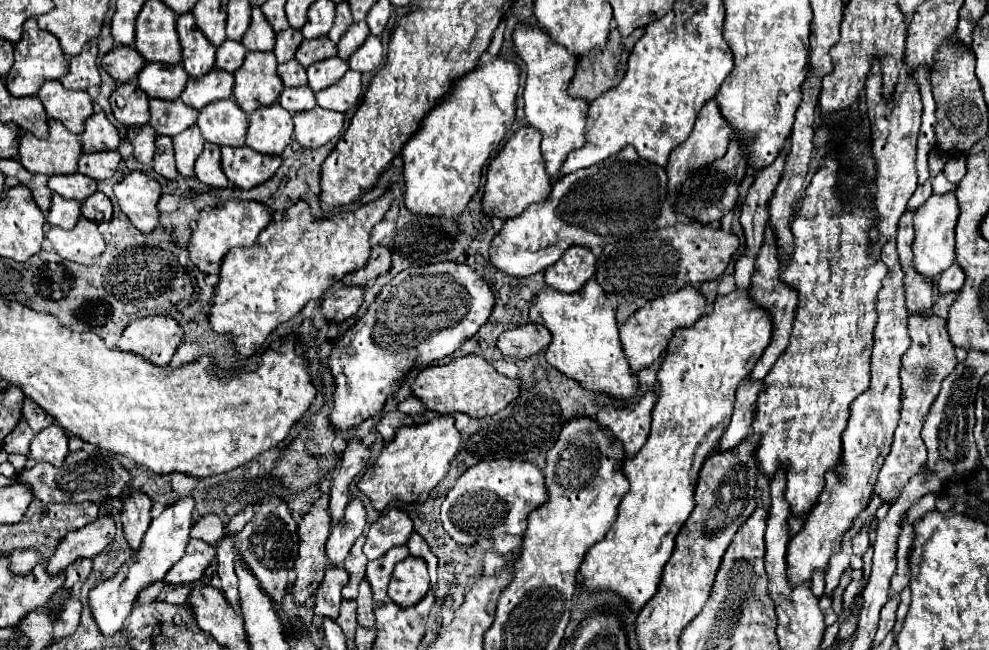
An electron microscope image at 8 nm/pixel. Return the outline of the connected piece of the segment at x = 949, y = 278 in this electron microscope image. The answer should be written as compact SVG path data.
M958 263L950 265L938 279L938 291L940 295L946 295L946 293L954 293L958 291L960 287L964 285L964 273L962 269L958 267Z

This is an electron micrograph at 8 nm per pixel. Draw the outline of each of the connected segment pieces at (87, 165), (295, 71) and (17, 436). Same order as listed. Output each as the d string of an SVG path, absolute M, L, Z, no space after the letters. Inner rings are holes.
M108 151L108 153L84 153L80 155L78 161L78 171L82 175L88 175L96 181L108 179L114 175L114 171L118 169L120 163L120 153L118 151Z
M292 59L288 63L280 63L278 75L280 75L284 87L302 87L308 83L306 69L300 63L296 63L296 59Z
M24 419L18 421L18 425L14 427L14 431L4 439L4 449L8 449L8 454L16 453L28 455L28 447L34 439L34 431L28 427L28 423L24 423Z

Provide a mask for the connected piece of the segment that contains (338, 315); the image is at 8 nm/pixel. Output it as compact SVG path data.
M340 287L322 297L322 317L330 323L344 323L348 317L356 315L364 301L360 287Z

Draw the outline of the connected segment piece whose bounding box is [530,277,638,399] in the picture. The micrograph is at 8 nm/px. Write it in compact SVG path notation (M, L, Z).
M592 277L580 291L574 293L560 293L552 287L544 287L542 293L532 299L530 319L538 323L540 315L542 325L552 333L550 349L546 349L546 361L552 367L576 379L590 391L606 391L616 399L630 399L636 395L638 383L636 375L628 367L618 339L616 309L616 299L606 295Z

